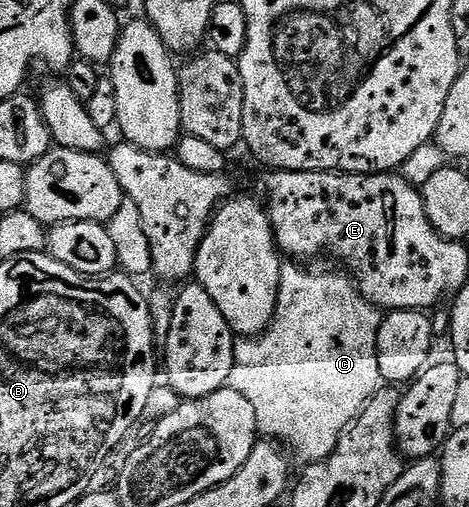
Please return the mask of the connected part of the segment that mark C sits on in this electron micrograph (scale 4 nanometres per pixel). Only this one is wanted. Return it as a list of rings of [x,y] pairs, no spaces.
[[[284,265],[281,272],[281,284],[279,285],[279,303],[275,309],[273,320],[262,334],[236,341],[233,372],[229,372],[227,386],[233,392],[241,392],[241,396],[245,396],[245,400],[249,400],[249,404],[253,404],[253,412],[257,415],[260,435],[282,444],[292,455],[295,453],[303,461],[303,464],[310,464],[312,462],[324,462],[332,454],[337,448],[339,437],[347,431],[355,417],[365,409],[371,397],[381,389],[383,377],[377,368],[377,336],[379,335],[381,314],[373,303],[365,301],[363,293],[355,284],[355,279],[346,273],[343,275],[338,274],[335,270],[306,270],[303,266],[306,265]]]

